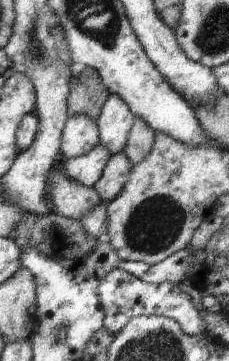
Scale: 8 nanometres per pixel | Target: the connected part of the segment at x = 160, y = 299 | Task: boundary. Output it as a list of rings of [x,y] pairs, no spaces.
[[[122,269],[111,270],[106,278],[101,280],[98,296],[101,301],[105,319],[103,326],[109,333],[119,333],[120,330],[136,317],[170,317],[182,330],[190,336],[202,335],[207,330],[203,314],[195,307],[189,294],[183,291],[182,282],[166,281],[163,283],[147,283]]]

